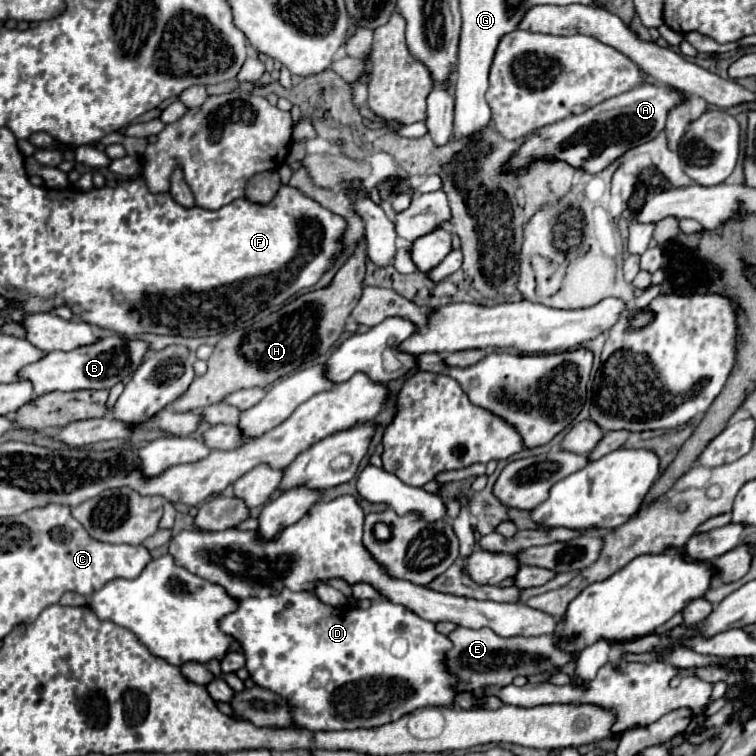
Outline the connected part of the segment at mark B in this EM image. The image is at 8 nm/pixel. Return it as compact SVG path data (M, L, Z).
M106 335L94 345L78 347L74 351L52 351L36 363L18 371L20 381L30 381L36 395L52 391L76 391L76 389L110 389L120 381L126 381L142 363L148 345L144 341L132 341L118 335Z

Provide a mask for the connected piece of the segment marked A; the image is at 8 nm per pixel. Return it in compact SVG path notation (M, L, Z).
M644 83L642 87L630 89L590 107L582 115L570 115L558 123L538 129L510 159L510 165L526 167L536 157L556 157L574 167L584 167L588 173L598 173L630 147L654 139L664 129L670 107L674 107L674 103L684 103L686 99L690 99L686 93L668 85Z

